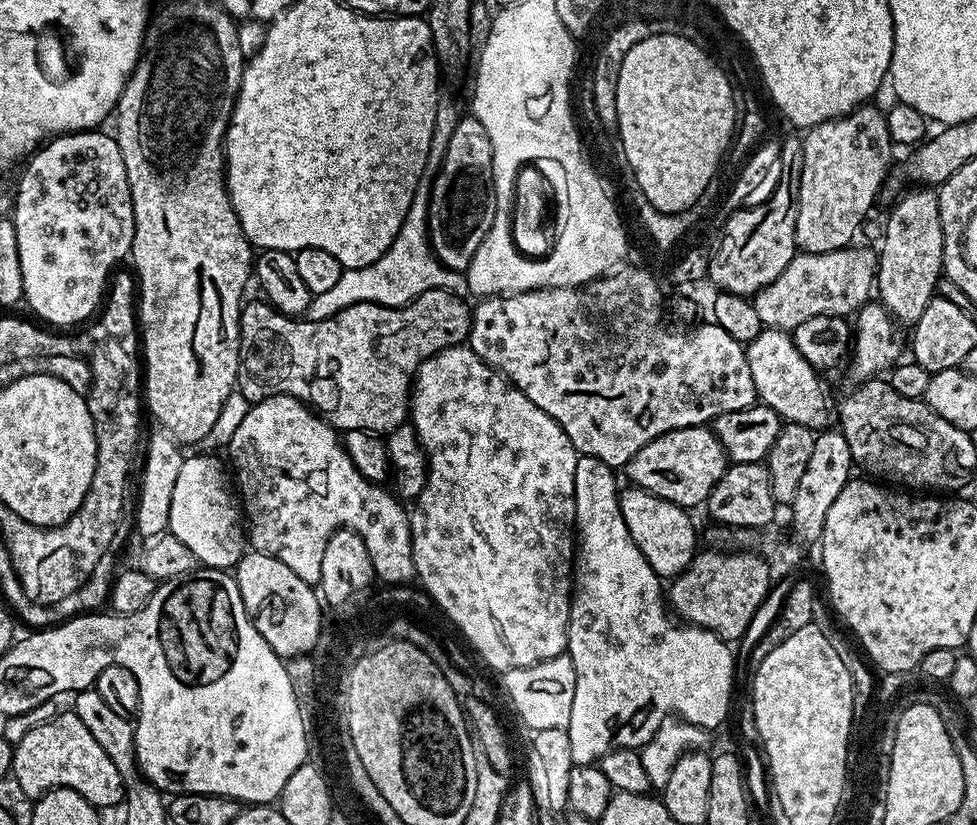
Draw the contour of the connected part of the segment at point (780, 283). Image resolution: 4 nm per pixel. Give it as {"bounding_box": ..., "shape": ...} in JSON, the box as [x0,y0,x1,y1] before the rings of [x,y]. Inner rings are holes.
{"bounding_box":[754,246,878,330],"shape":[[[849,246],[833,252],[800,252],[760,292],[754,303],[764,328],[794,330],[810,318],[819,316],[851,317],[853,313],[873,299],[876,287],[878,256],[868,248]]]}

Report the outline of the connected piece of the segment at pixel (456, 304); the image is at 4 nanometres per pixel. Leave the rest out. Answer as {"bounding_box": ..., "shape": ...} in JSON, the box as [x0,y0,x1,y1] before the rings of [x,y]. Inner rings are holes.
{"bounding_box":[236,289,472,434],"shape":[[[432,289],[426,290],[420,297],[416,297],[408,304],[400,307],[388,308],[386,305],[358,302],[356,305],[342,309],[324,321],[310,321],[305,318],[283,316],[278,309],[260,298],[250,301],[249,304],[247,301],[240,310],[240,361],[238,362],[238,374],[236,375],[236,388],[250,402],[265,400],[271,396],[293,396],[298,398],[303,404],[308,405],[313,412],[323,416],[333,428],[341,433],[350,430],[366,430],[367,432],[387,434],[409,419],[414,373],[422,366],[422,362],[442,350],[463,345],[467,341],[468,331],[472,325],[472,308],[468,303],[467,299],[456,297],[444,289]]]}

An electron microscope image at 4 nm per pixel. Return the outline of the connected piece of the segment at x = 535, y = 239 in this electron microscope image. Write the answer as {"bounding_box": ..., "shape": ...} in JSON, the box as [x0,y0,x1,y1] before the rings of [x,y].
{"bounding_box":[506,161,565,262],"shape":[[[523,161],[518,165],[512,180],[511,211],[506,214],[506,226],[512,248],[522,250],[522,260],[542,262],[542,258],[554,255],[554,236],[562,230],[565,207],[564,184],[550,180],[540,168],[534,168],[534,162]]]}

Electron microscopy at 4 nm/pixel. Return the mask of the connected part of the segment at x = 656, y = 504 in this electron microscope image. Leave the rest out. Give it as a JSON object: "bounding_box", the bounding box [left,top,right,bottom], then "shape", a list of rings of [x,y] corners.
{"bounding_box":[619,486,698,578],"shape":[[[628,486],[619,493],[622,516],[626,518],[626,526],[630,530],[630,538],[642,550],[646,562],[661,578],[675,578],[685,572],[698,554],[696,548],[696,528],[685,509],[674,502],[658,498],[646,490]]]}

